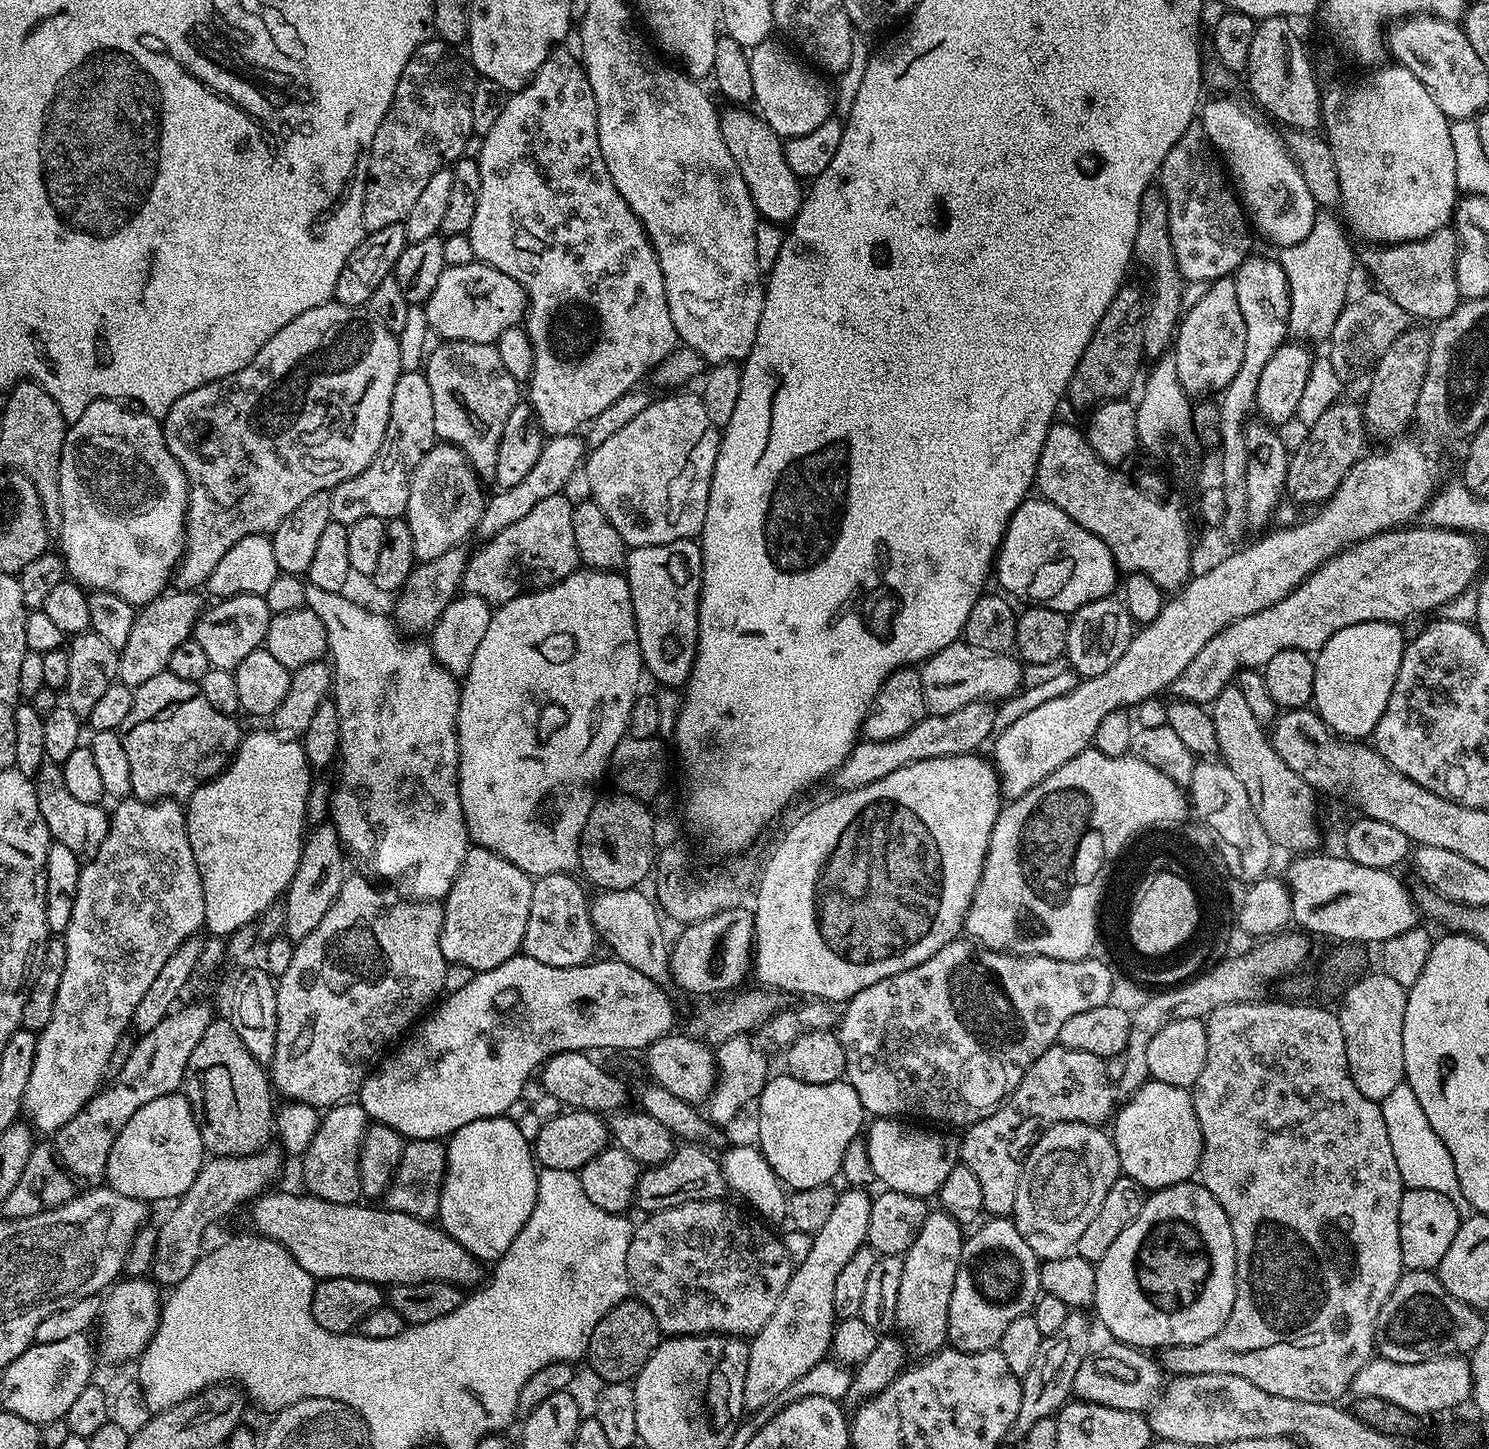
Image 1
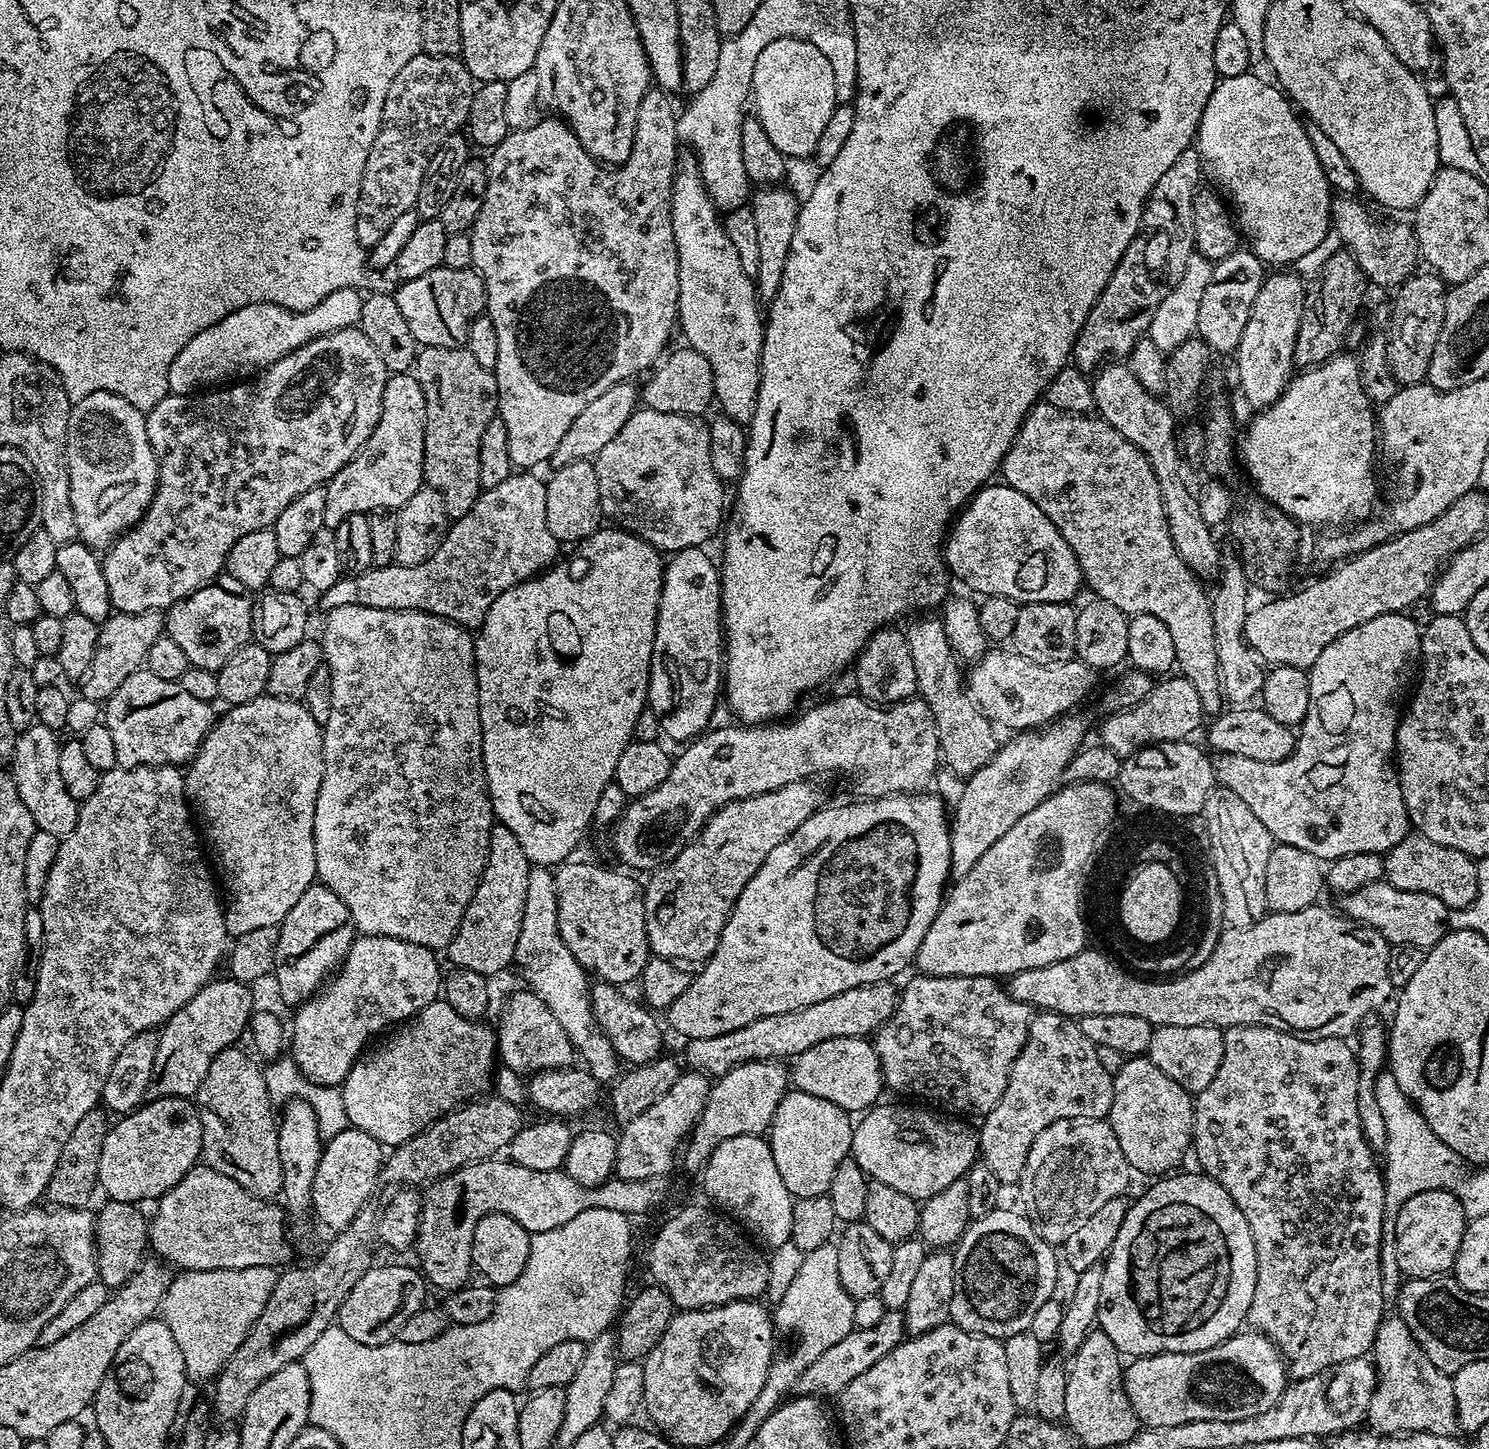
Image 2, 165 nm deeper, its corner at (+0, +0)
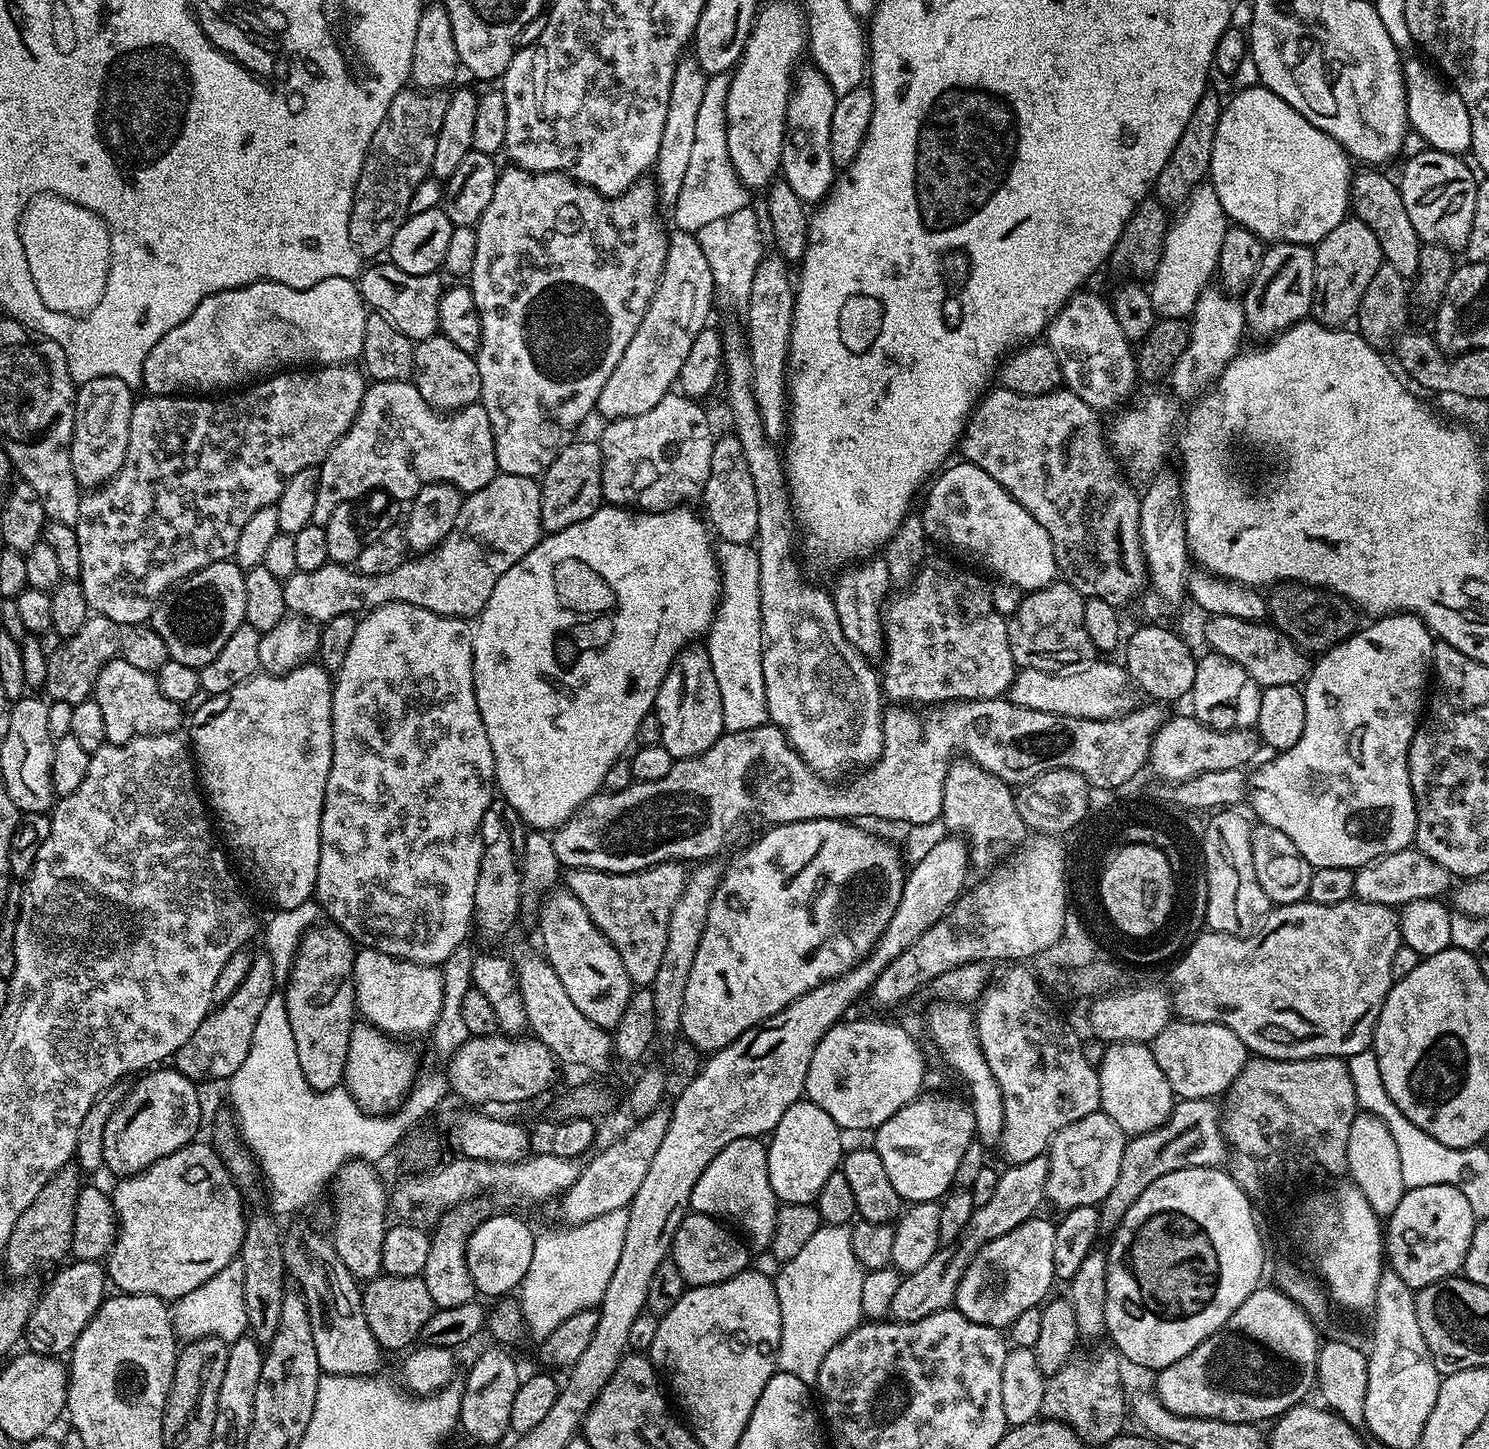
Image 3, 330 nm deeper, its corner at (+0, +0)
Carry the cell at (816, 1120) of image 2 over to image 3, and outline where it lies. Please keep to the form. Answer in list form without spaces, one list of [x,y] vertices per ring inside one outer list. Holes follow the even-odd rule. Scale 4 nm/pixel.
[[[801,1098],[794,1106],[790,1106],[790,1110],[786,1110],[786,1114],[782,1114],[782,1122],[778,1122],[766,1144],[770,1186],[780,1204],[816,1203],[822,1186],[826,1186],[826,1178],[830,1178],[830,1174],[834,1174],[841,1167],[846,1145],[840,1136],[843,1136],[842,1129],[834,1122],[834,1118],[830,1118],[830,1114],[822,1110],[822,1106],[813,1104],[807,1098]]]

